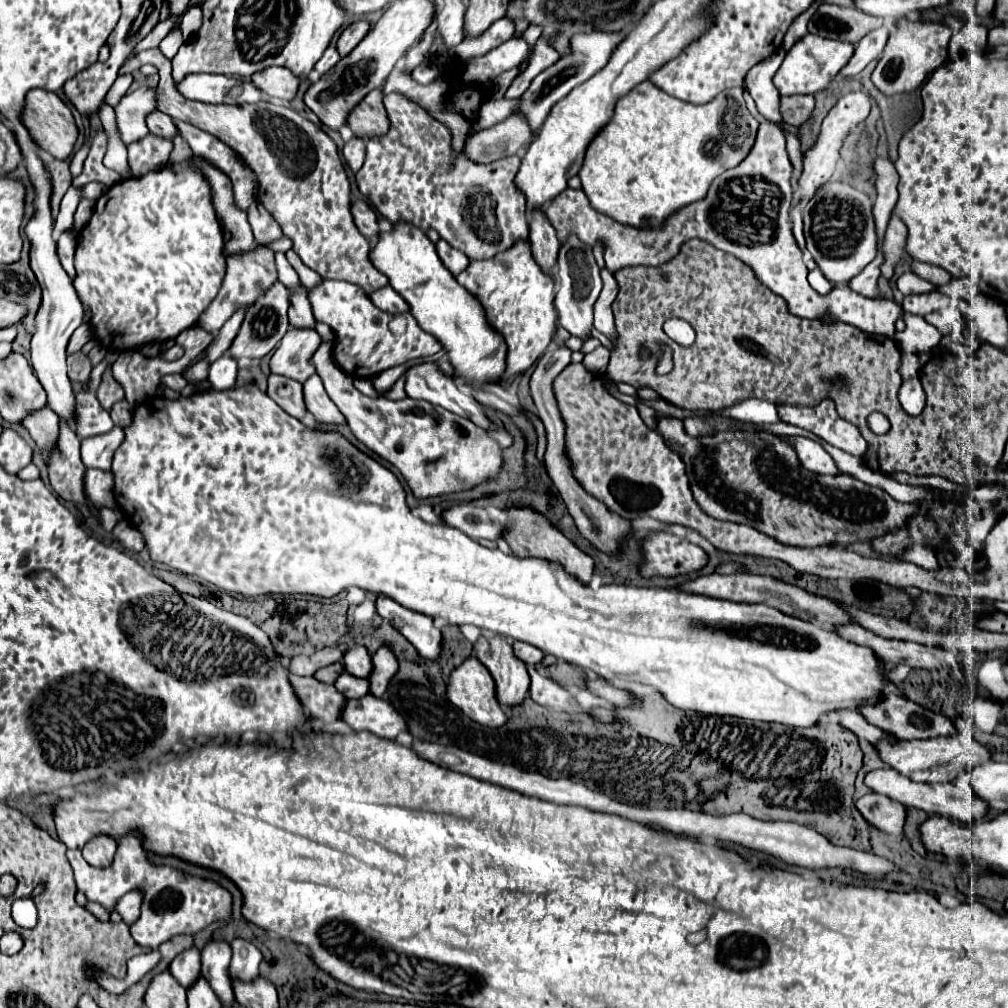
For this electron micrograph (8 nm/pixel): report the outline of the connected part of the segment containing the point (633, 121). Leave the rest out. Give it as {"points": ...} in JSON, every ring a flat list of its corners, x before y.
{"points":[[644,81,614,105,614,115,590,141,578,177,582,191,592,207,616,221,634,227,658,227,662,221,684,205,706,197,710,183,730,167,736,167,754,145,758,121,750,115,742,97,744,89,726,89,704,105,686,103,666,95,662,89]]}

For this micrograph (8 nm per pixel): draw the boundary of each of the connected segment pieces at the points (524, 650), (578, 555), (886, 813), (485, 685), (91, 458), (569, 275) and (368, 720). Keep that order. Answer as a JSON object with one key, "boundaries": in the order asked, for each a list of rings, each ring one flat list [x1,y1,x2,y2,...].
{"boundaries":[[[512,641,512,649,514,649,514,655,516,655,520,661,524,661,526,665,536,665,536,663,540,663,540,659,544,657,544,655,540,653,540,649,536,649,536,647,532,647,532,645,526,645,526,643,522,643,522,641]],[[508,509,506,511,506,519,508,519,508,529,504,533,504,541,510,545,510,549,518,555,518,557,540,557,540,559,548,559,548,561,556,561,564,567,564,571,572,577,576,577,580,583,588,585,594,573,594,561,580,549,576,549,576,545,570,545,570,539,566,539,546,517,542,517,540,513,532,511,532,509]],[[868,793,856,801,856,807,866,815,866,821,870,821,870,825,878,827,880,831,892,835,902,833,906,823,906,807,902,803,896,803,886,795]],[[468,657,452,671,446,695,448,701,456,705,466,717,484,727,494,729,504,725,508,719,496,701,492,675,476,657]],[[114,427,110,433,106,435,98,435,98,437,86,437,82,439,82,461,84,465,96,467,96,469,112,469,112,457,116,453,116,449,122,445,124,441,124,429,122,427]],[[570,237,562,247,558,255,558,269,556,269,556,297,554,305,558,309,558,323,564,327,572,337,578,337,582,341,590,339,590,331,594,329,592,325,592,307,602,291,602,279,600,279,600,269,594,261,592,247,582,245,576,237]],[[370,695,362,699,348,699,340,717,354,731,370,731,386,739,396,739,400,731,406,731,406,723,398,717,398,711,392,709,390,703]]]}

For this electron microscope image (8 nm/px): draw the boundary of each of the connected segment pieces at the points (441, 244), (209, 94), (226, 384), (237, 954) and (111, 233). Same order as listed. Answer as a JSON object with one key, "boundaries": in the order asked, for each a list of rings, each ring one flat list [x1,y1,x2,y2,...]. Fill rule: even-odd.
{"boundaries":[[[440,239,440,241,436,243,436,253,438,253,442,265,446,265,446,269,448,269,454,277,456,277,460,271,464,271,464,269,468,267,468,263,470,263,462,251,450,247,444,239]],[[186,75,180,83,176,83,178,93,186,99,202,101,202,103,258,103,260,91,254,89,252,83,244,83,234,77,218,77,218,75]],[[226,353,226,355,222,355,218,361,212,363,208,381,212,383,214,389,230,389,230,387,234,387,234,383,236,383,236,371,238,371,236,359,232,359,232,357]],[[234,939,232,943,232,963,230,973,232,977,240,977,244,981,252,981,258,977,258,965,262,961,262,953,256,945,244,939]],[[188,161,112,185,96,201,94,215,80,231,76,247,78,275,74,289,88,311,88,323,94,327,96,339,116,351,138,349,150,341,176,339,198,321,202,309,218,295,226,273,222,249,224,231,210,205,208,181]]]}

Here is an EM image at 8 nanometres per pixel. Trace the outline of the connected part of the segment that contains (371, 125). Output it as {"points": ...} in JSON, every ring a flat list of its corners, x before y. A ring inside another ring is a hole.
{"points":[[370,91,348,115,354,137,378,137,388,131,388,117,382,105,382,91]]}

